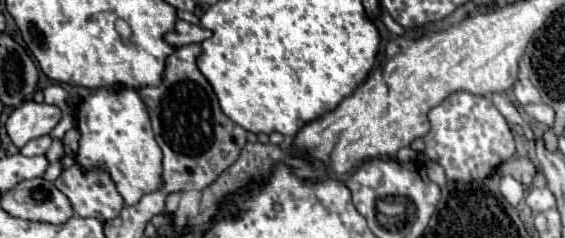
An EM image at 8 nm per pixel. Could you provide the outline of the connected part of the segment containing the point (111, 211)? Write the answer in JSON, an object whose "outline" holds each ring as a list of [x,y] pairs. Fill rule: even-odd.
{"outline":[[[78,165],[62,171],[56,187],[70,199],[70,205],[80,217],[96,217],[98,221],[114,219],[124,207],[124,199],[116,191],[108,173],[82,173]]]}

